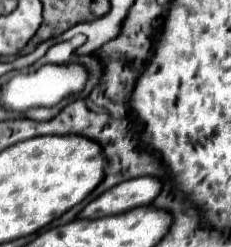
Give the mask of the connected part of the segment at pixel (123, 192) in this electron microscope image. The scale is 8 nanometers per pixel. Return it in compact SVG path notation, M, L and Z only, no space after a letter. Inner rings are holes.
M144 175L130 181L122 181L118 183L118 187L112 187L94 201L90 201L78 217L98 219L128 211L132 207L148 205L158 197L158 191L162 191L162 181L158 177Z

